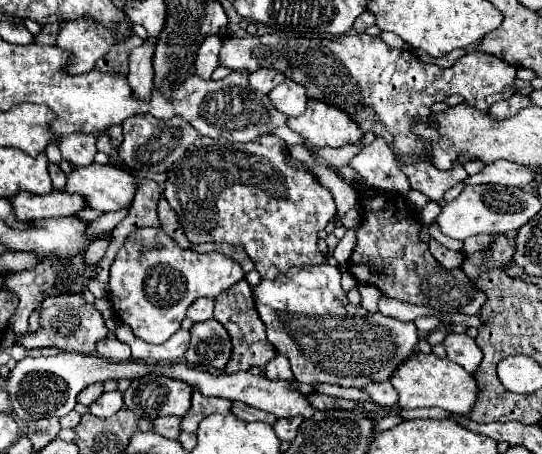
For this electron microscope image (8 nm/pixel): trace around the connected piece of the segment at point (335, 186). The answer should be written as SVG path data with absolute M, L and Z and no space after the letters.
M320 164L320 170L314 172L314 174L318 176L320 184L324 184L334 194L336 206L338 206L338 216L344 216L350 208L356 206L356 202L358 202L356 188L348 186L336 172L332 172L330 168L326 168L326 166Z

